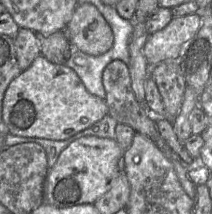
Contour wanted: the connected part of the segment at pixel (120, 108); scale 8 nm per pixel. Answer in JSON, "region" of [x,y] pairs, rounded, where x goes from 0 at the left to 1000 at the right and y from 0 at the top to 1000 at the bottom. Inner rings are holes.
{"region":[[[557,276],[524,285],[486,327],[481,388],[514,533],[557,575],[599,579],[708,645],[811,762],[873,757],[745,631],[731,551],[642,467],[599,299]]]}

